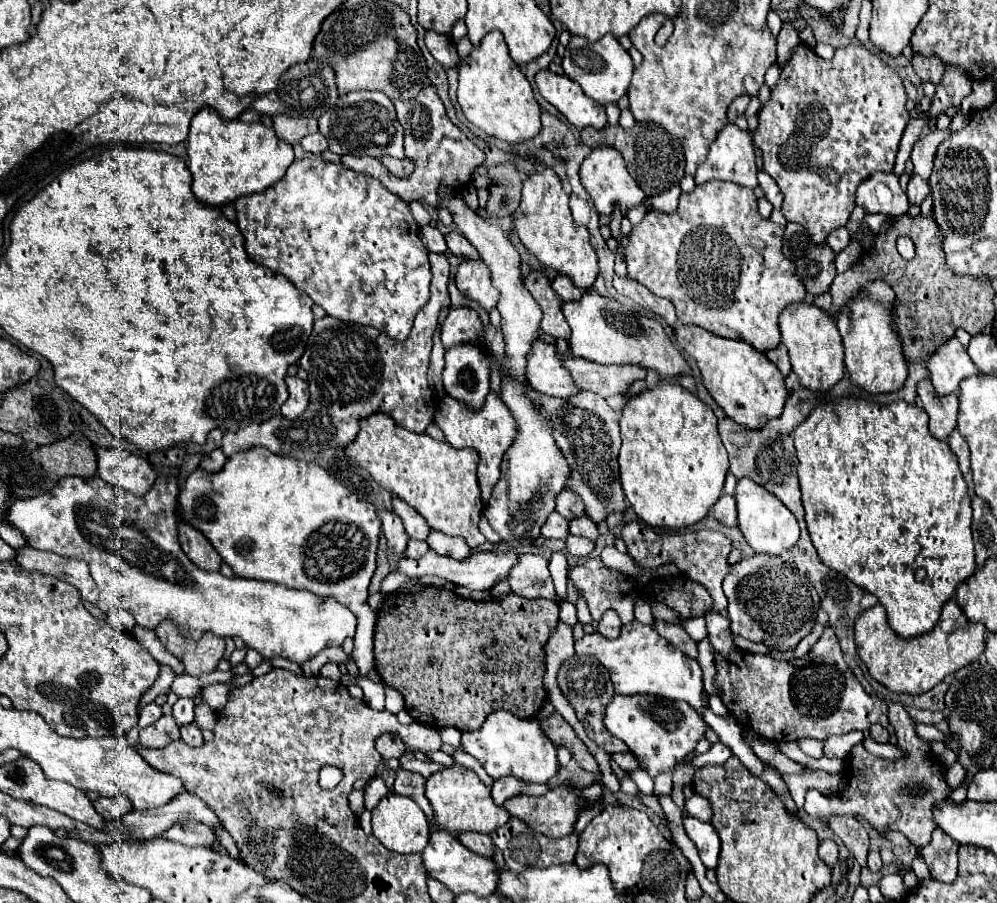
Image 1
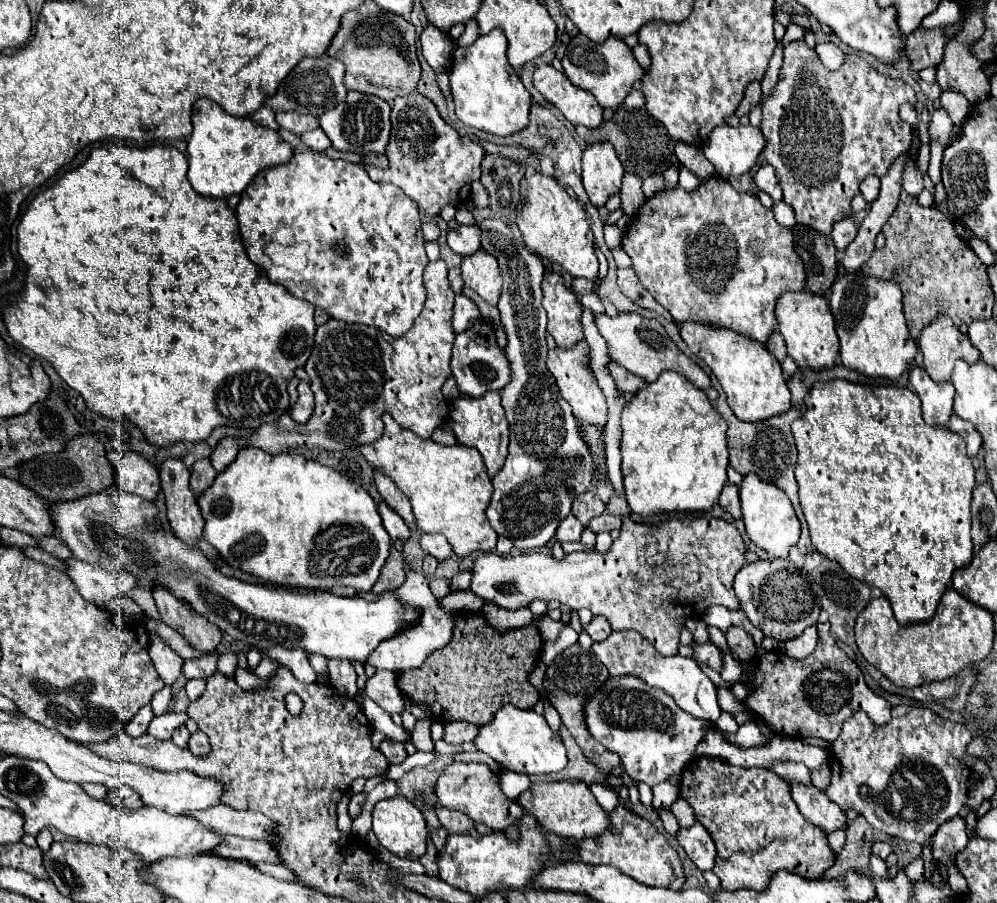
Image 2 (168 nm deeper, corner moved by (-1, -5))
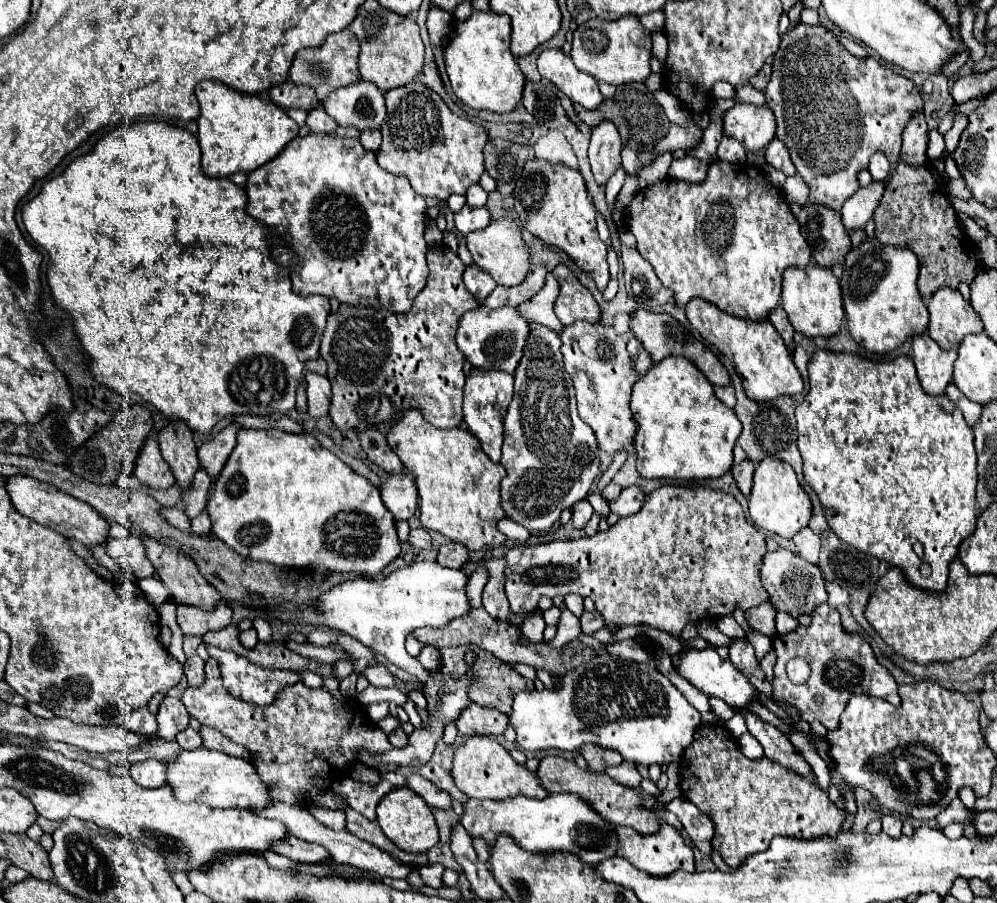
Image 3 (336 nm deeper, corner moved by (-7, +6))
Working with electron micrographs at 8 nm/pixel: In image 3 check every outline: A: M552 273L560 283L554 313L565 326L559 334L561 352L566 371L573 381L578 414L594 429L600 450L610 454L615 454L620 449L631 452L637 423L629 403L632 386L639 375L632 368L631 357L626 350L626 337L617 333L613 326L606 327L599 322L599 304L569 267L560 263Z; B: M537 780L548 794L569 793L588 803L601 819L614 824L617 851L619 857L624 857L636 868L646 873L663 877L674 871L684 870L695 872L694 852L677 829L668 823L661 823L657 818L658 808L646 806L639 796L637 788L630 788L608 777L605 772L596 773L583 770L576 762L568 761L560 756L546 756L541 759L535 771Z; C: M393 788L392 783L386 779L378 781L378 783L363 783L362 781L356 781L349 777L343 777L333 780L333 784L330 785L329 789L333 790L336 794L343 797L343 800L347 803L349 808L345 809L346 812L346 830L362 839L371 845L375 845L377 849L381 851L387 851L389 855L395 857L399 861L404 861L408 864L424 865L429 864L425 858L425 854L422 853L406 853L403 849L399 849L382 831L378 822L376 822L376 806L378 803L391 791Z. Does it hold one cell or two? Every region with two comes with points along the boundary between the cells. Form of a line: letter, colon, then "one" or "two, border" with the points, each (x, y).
A: two, border (598, 322), (578, 319), (565, 326)
B: two, border (661, 823), (655, 831), (648, 834), (640, 834), (627, 826), (615, 826)
C: two, border (349, 808), (353, 808), (367, 818), (374, 820)

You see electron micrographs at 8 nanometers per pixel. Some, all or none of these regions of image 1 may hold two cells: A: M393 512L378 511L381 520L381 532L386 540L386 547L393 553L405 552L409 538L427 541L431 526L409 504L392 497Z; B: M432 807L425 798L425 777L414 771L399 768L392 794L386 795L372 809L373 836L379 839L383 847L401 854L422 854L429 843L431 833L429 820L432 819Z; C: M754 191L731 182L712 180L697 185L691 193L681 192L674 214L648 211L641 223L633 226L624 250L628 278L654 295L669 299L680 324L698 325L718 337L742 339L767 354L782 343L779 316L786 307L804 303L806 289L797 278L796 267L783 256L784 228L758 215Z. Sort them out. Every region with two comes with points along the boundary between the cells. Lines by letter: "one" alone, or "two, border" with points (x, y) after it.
A: two, border (393, 512), (401, 520), (403, 528), (409, 537)
B: two, border (392, 792), (408, 796), (428, 820)
C: one

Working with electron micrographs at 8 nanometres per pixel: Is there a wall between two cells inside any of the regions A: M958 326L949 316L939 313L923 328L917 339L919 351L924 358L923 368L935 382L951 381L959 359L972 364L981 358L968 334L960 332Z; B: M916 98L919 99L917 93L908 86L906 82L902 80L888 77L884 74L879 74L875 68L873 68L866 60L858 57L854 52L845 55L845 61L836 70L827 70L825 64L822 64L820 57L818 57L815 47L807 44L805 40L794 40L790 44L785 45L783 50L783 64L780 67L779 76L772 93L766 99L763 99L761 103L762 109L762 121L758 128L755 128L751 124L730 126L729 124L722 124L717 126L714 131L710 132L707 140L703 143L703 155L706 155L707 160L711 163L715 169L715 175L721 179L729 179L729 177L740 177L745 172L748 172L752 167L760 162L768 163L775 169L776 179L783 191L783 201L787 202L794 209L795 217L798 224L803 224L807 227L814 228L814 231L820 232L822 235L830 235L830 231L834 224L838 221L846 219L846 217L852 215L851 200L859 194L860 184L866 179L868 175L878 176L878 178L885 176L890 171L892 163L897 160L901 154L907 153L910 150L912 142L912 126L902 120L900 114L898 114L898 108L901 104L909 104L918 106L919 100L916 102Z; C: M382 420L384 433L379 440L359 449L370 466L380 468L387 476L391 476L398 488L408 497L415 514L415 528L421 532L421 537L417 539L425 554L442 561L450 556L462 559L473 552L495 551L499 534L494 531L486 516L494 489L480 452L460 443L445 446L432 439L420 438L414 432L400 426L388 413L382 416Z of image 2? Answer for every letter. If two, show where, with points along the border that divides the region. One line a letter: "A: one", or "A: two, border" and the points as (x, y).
A: one
B: two, border (759, 126), (761, 134), (766, 141), (760, 153), (761, 159)
C: two, border (421, 533), (441, 534), (455, 555)

